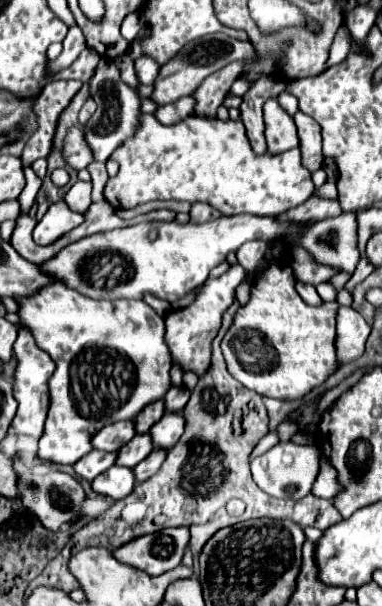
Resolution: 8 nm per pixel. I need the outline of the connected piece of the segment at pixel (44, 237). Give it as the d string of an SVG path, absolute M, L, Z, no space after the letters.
M58 201L50 205L46 215L36 223L34 227L34 241L38 245L50 245L74 227L78 227L84 221L82 213L70 211L66 201Z

